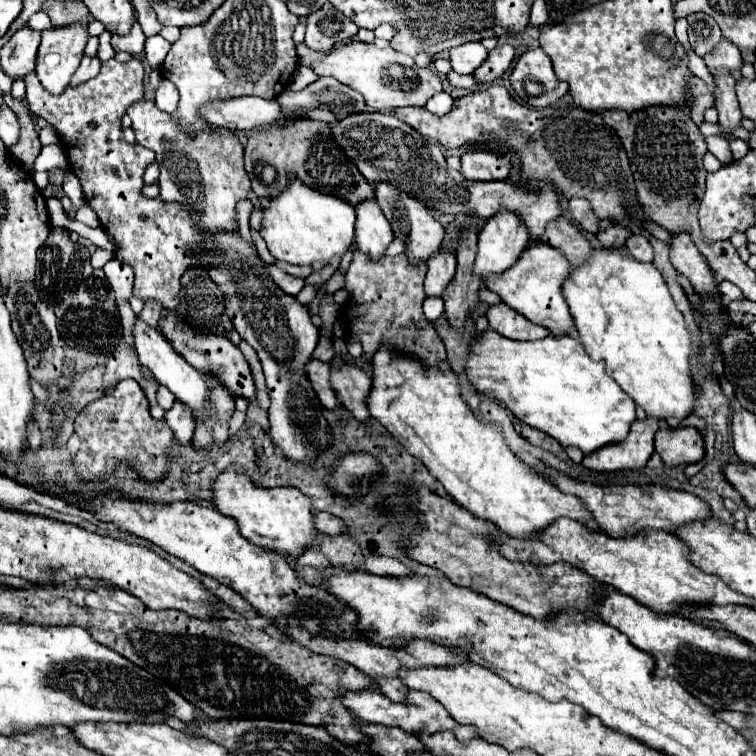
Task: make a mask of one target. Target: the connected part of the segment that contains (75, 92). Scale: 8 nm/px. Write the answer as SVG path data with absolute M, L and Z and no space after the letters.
M133 57L125 63L117 61L117 59L109 59L105 63L101 63L101 71L97 77L93 77L91 81L77 85L77 87L67 87L63 93L59 95L51 95L39 81L37 73L31 71L25 77L25 85L27 85L27 105L31 109L31 113L41 115L49 125L55 127L55 131L59 133L59 141L69 157L69 167L71 171L79 177L81 187L83 187L83 195L87 205L97 213L101 225L105 227L105 231L109 235L113 235L115 243L119 245L119 251L115 253L117 259L127 261L133 269L135 269L135 289L133 293L137 297L141 297L143 301L149 299L157 299L163 303L165 309L177 309L179 307L179 291L181 291L181 275L191 269L191 267L203 267L207 269L207 275L211 277L211 281L215 281L225 297L225 313L231 319L235 331L241 335L243 341L247 341L259 355L261 365L263 365L263 373L267 379L267 389L269 389L269 397L271 397L271 407L269 407L269 421L271 421L271 437L273 443L283 451L283 455L287 459L293 461L313 461L315 459L315 451L313 447L321 445L327 447L331 443L331 433L329 433L329 425L323 417L323 407L309 383L309 379L305 377L305 365L311 359L313 349L317 347L317 339L319 339L319 329L313 325L311 315L309 315L309 307L301 305L293 295L287 295L283 289L279 289L275 285L275 281L271 279L271 275L265 269L265 263L261 261L261 257L257 255L255 247L245 241L239 231L235 233L227 233L227 231L219 231L219 233L207 233L201 231L193 225L191 213L187 211L187 207L183 207L181 203L167 203L160 197L146 198L141 195L143 189L143 171L147 169L149 163L155 161L155 153L151 149L145 149L141 145L129 145L123 141L123 129L121 129L121 117L111 119L103 119L103 97L129 97L129 95L143 95L143 77L145 77L145 69L143 63Z

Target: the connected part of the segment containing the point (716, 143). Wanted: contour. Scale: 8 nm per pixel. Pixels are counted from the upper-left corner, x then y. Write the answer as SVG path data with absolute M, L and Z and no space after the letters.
M707 137L705 139L707 141L707 147L709 147L709 151L725 165L725 163L729 163L731 159L733 159L733 155L731 155L731 149L729 149L729 143L723 139L723 137Z

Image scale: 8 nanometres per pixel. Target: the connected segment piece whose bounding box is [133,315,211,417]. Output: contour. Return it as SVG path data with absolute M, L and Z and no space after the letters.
M139 315L135 317L135 325L133 325L133 345L135 345L135 351L139 355L139 363L145 365L153 375L155 379L165 385L179 401L183 401L191 411L193 411L193 417L205 417L207 413L207 397L211 393L211 389L207 389L207 383L203 379L203 375L187 365L187 361L183 357L179 357L175 353L175 349L171 349L169 341L155 329L155 327L149 327Z

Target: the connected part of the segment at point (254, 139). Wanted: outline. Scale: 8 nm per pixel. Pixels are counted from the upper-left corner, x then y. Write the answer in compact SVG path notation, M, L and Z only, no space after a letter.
M289 117L285 125L251 131L245 145L245 169L251 177L251 187L257 197L271 199L279 195L293 177L301 179L305 185L321 193L343 197L351 205L375 197L371 183L359 173L355 163L335 143L329 123L313 121L307 117Z

